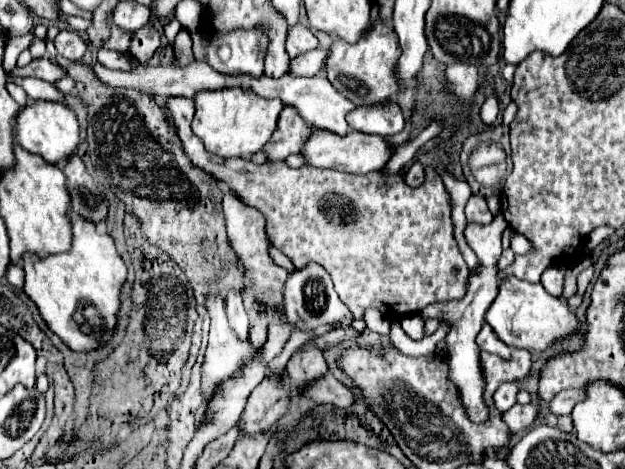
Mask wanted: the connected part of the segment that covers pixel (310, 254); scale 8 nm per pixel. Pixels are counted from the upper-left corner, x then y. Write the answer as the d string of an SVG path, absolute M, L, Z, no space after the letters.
M174 96L166 100L166 110L182 138L188 158L214 174L248 206L258 208L268 222L268 236L274 248L284 252L296 268L304 268L308 262L318 262L332 276L334 288L340 300L350 308L354 318L362 318L368 308L380 310L386 318L400 318L406 314L416 314L434 300L454 300L460 298L468 282L468 266L458 250L452 234L450 218L450 194L446 192L442 178L432 166L426 166L426 178L420 186L412 188L402 178L402 170L396 174L386 174L386 168L370 172L366 176L344 174L336 170L324 170L314 166L290 168L286 162L276 164L252 164L250 160L222 160L210 156L204 150L202 140L192 132L190 122L194 116L194 100Z

